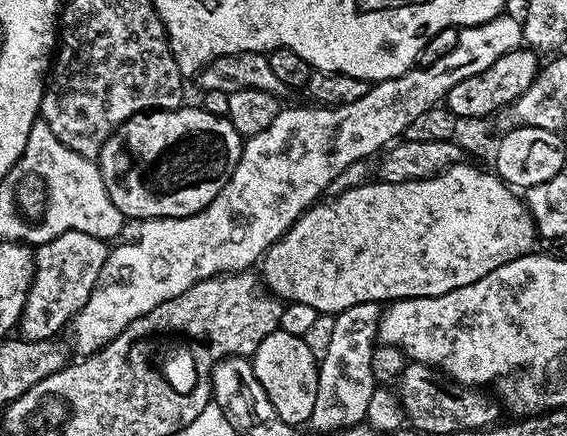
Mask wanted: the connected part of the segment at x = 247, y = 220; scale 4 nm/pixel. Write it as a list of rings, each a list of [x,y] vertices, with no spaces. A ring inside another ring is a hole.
[[[289,105],[284,106],[280,113],[276,115],[275,120],[271,121],[271,125],[268,126],[267,129],[263,129],[263,132],[257,133],[255,137],[245,139],[244,143],[242,144],[242,149],[241,149],[241,155],[240,155],[240,161],[239,165],[235,165],[235,173],[231,173],[231,177],[227,181],[227,185],[223,185],[223,189],[219,192],[219,194],[215,197],[215,201],[211,201],[209,204],[205,206],[202,211],[199,213],[195,213],[194,215],[188,215],[187,217],[179,217],[178,219],[146,219],[144,222],[140,224],[141,227],[141,236],[138,237],[138,239],[133,239],[130,241],[130,243],[121,243],[118,242],[116,246],[112,248],[109,252],[109,256],[107,257],[107,261],[103,265],[103,269],[99,273],[99,277],[97,278],[97,285],[96,287],[93,288],[93,292],[91,293],[91,297],[87,297],[87,305],[83,305],[83,309],[81,312],[77,315],[74,315],[68,328],[67,328],[67,336],[69,335],[69,341],[67,340],[68,346],[72,348],[74,351],[77,350],[78,352],[76,353],[78,356],[84,357],[87,355],[93,355],[95,352],[101,350],[101,348],[106,347],[109,342],[111,342],[112,339],[115,337],[119,337],[120,335],[123,334],[123,332],[128,329],[129,327],[132,327],[133,322],[137,320],[139,317],[143,317],[147,313],[151,313],[151,309],[155,309],[155,305],[163,305],[163,301],[171,301],[171,297],[179,297],[179,293],[183,293],[187,289],[191,289],[191,285],[195,285],[199,281],[203,281],[204,279],[212,279],[218,275],[224,275],[226,273],[232,273],[235,271],[243,271],[249,268],[252,268],[254,265],[252,264],[253,262],[260,260],[262,256],[264,256],[265,252],[269,250],[269,247],[271,244],[276,243],[278,239],[281,238],[282,235],[285,234],[286,231],[289,230],[290,227],[292,227],[294,224],[300,220],[301,215],[304,214],[306,211],[309,210],[310,207],[313,206],[314,203],[318,202],[322,198],[321,191],[325,191],[329,187],[329,182],[332,181],[332,179],[337,179],[340,177],[341,174],[344,173],[345,170],[348,169],[349,163],[355,163],[371,154],[374,152],[380,152],[383,148],[381,146],[381,135],[385,135],[385,129],[381,131],[363,131],[363,133],[351,133],[351,131],[341,131],[338,129],[337,126],[332,125],[333,121],[332,118],[329,116],[329,118],[324,117],[324,115],[317,109],[303,109],[301,107],[289,107]],[[353,135],[357,135],[359,139],[363,139],[363,141],[353,141]]]

